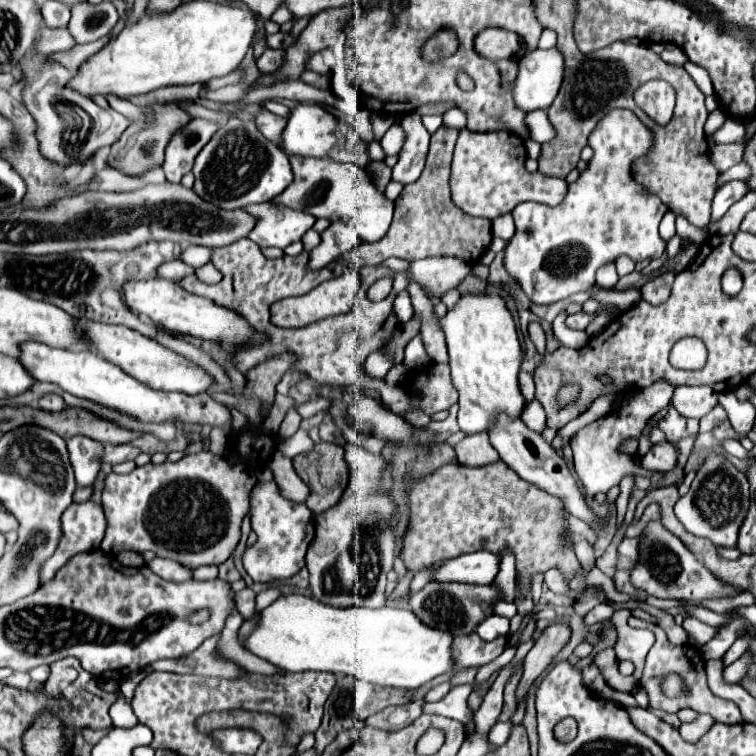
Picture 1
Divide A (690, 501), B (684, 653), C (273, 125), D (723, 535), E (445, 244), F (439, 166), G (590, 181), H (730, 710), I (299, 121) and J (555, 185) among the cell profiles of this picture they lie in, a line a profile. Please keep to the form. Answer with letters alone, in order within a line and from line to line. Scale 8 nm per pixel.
A D
B H
C
E F
G
I
J

